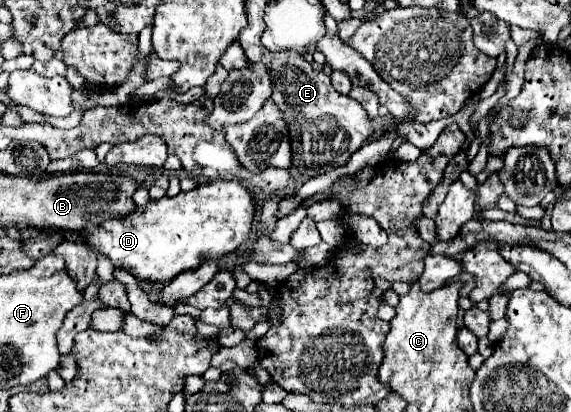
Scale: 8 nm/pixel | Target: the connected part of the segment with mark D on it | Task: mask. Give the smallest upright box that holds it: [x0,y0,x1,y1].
[82,181,256,283]

